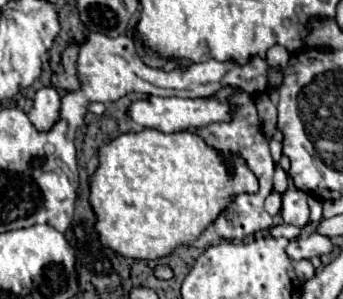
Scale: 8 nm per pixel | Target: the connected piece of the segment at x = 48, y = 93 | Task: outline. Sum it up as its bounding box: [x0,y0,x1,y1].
[28,87,60,131]

